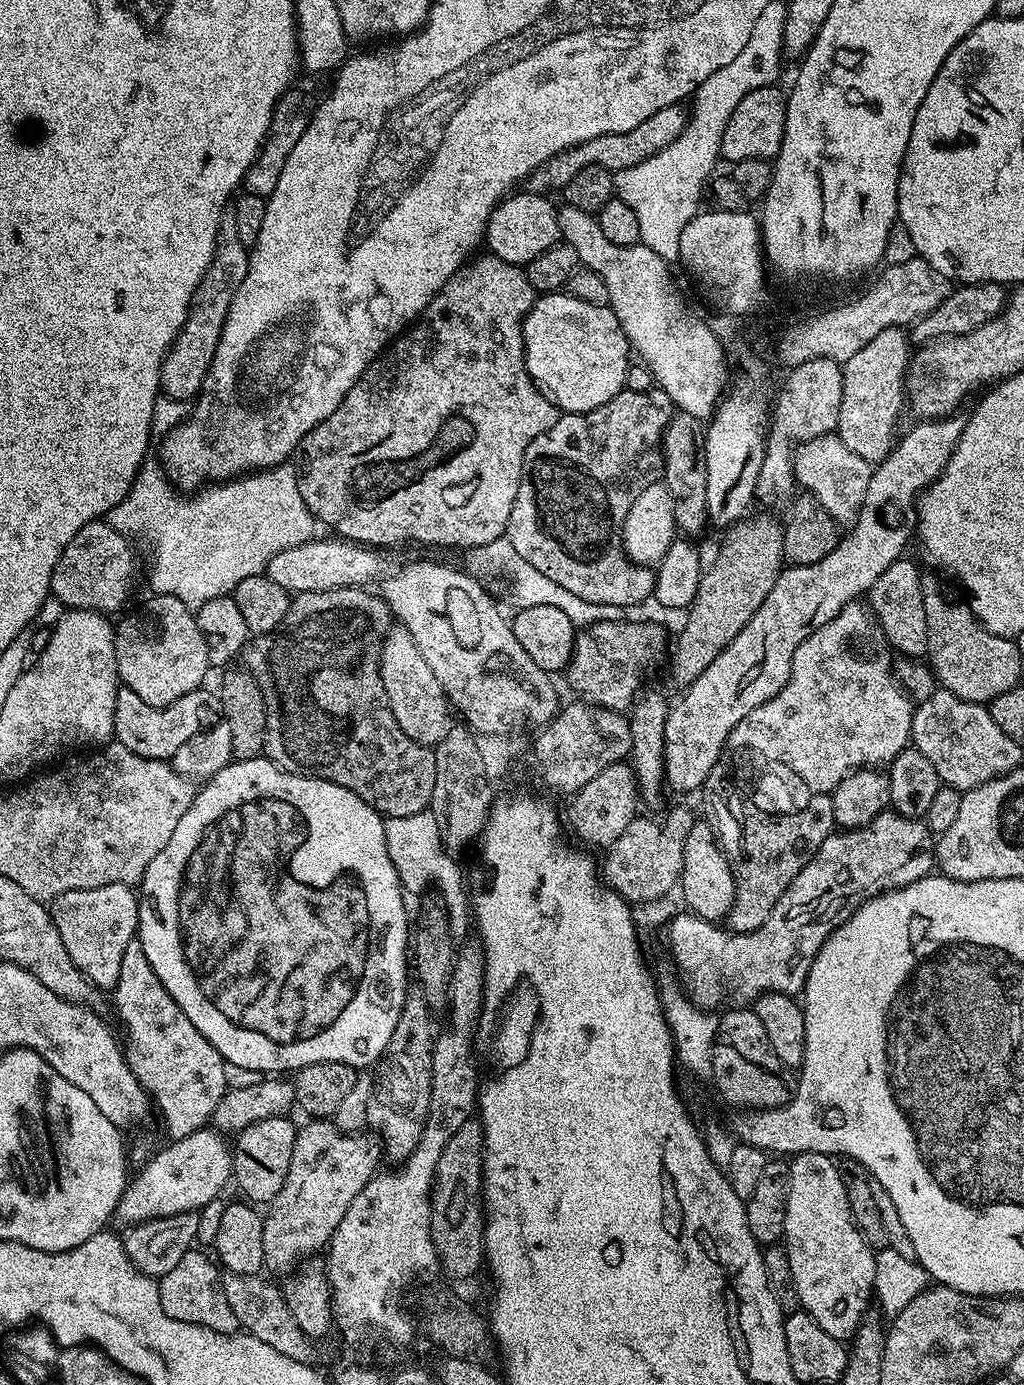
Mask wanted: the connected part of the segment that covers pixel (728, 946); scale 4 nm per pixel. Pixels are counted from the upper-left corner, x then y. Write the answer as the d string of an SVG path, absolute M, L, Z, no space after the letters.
M885 810L876 815L865 828L833 830L818 846L818 854L798 870L798 878L786 886L778 906L770 910L770 918L753 932L733 934L719 923L704 920L691 911L684 910L666 925L668 948L676 963L679 979L692 1000L701 1005L716 1004L725 1000L728 1006L748 1006L764 992L781 992L793 998L799 997L804 990L810 966L828 941L834 929L840 927L862 901L893 888L901 888L910 882L918 882L923 876L933 875L936 868L936 840L923 819L903 816L894 810Z

